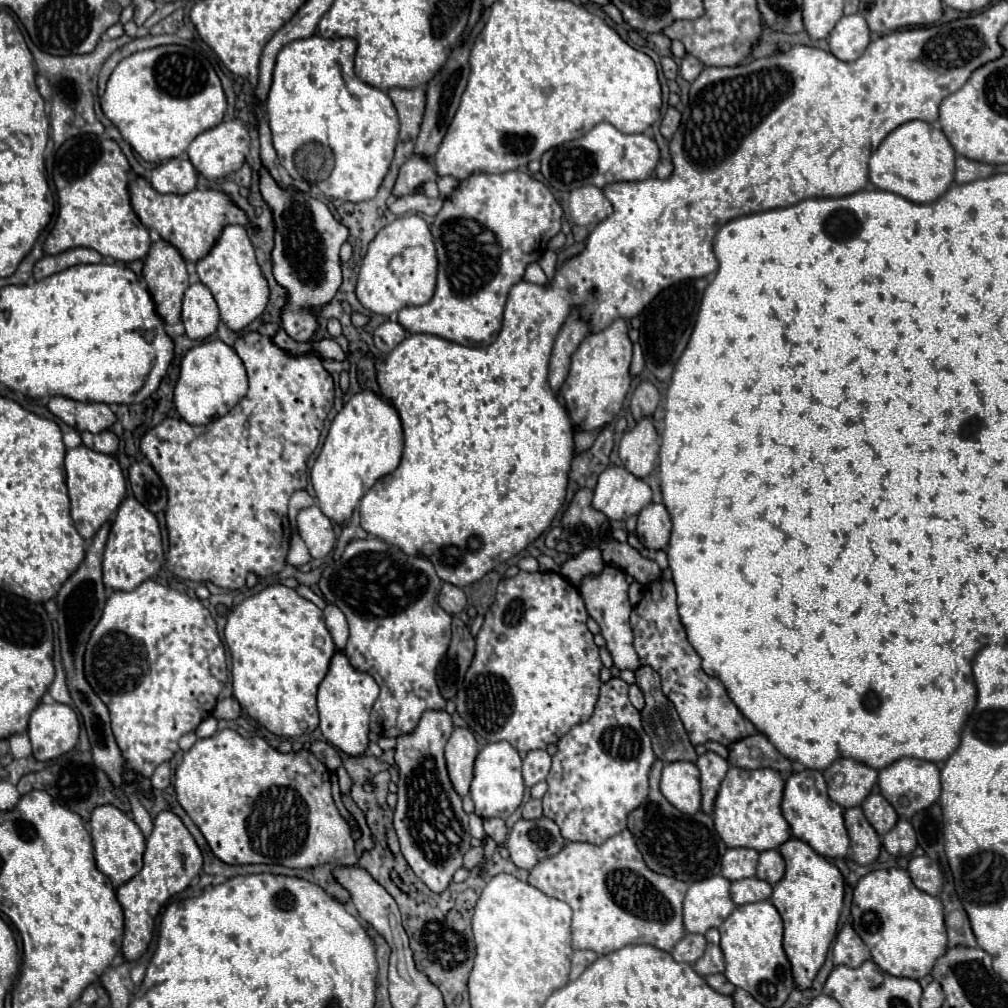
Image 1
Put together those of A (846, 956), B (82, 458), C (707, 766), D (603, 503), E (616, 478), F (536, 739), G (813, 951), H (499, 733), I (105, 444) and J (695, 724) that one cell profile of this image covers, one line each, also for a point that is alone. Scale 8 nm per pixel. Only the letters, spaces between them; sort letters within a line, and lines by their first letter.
A
B
C
D E
F H
G
I
J

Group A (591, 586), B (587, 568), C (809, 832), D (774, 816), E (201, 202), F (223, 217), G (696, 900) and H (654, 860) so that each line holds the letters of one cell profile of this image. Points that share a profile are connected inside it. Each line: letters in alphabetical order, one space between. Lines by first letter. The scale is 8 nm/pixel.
A
B
C
D
E F
G
H

